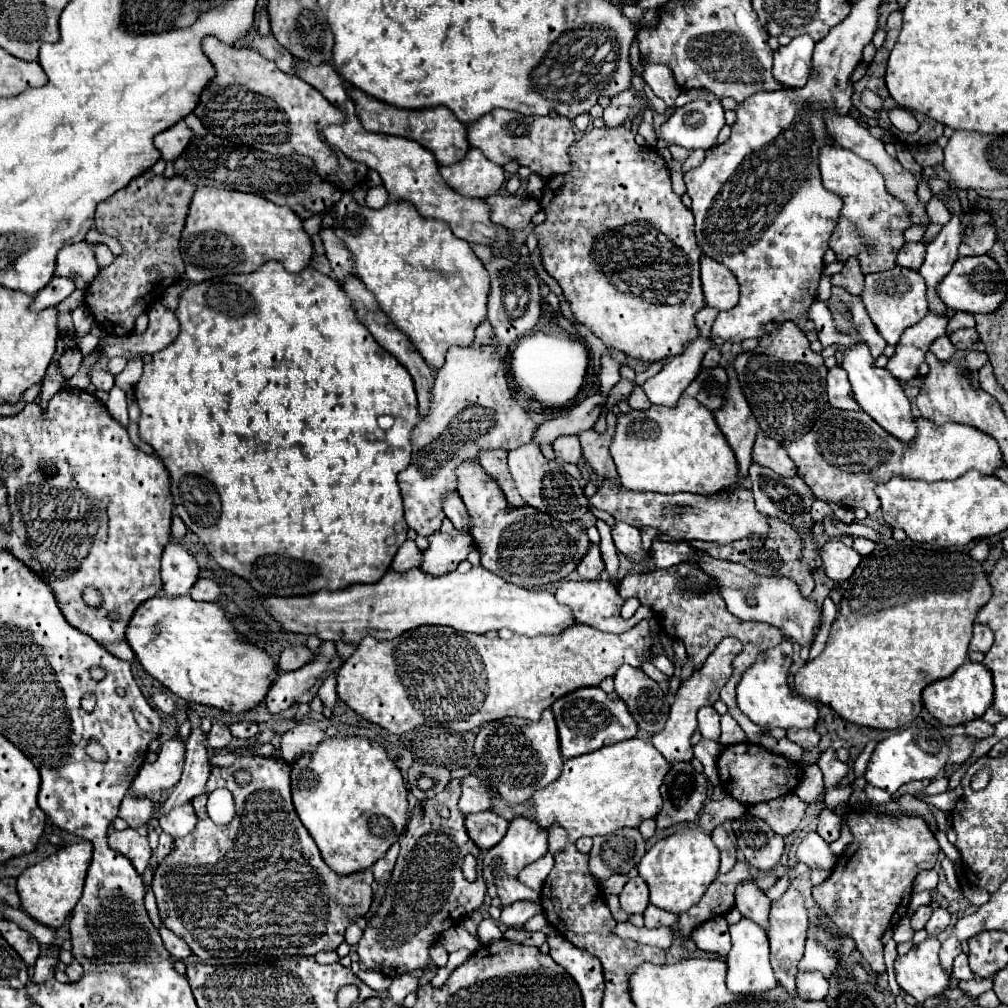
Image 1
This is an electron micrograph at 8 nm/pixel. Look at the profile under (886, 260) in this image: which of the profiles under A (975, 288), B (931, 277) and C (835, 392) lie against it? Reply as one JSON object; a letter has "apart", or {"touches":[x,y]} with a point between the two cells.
{"A":"apart","B":"apart","C":"apart"}

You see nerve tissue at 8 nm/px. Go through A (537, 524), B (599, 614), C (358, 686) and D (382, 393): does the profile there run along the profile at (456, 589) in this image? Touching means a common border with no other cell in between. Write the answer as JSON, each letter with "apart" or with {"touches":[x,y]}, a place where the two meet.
{"A":{"touches":[507,580]},"B":{"touches":[567,606]},"C":{"touches":[420,626]},"D":{"touches":[325,589]}}

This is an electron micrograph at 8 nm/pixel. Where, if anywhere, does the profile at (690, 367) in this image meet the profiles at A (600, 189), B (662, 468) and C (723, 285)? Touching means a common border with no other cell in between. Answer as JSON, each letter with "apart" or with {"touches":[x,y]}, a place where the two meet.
{"A":{"touches":[682,348]},"B":{"touches":[668,406]},"C":"apart"}

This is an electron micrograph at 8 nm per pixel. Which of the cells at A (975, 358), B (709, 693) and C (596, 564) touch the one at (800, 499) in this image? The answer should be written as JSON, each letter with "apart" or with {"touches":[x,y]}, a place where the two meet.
{"A":"apart","B":"apart","C":"apart"}

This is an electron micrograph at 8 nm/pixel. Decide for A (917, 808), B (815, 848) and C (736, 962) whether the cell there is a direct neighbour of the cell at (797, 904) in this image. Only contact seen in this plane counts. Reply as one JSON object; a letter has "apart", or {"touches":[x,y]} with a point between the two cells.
{"A":"apart","B":"apart","C":{"touches":[770,960]}}

